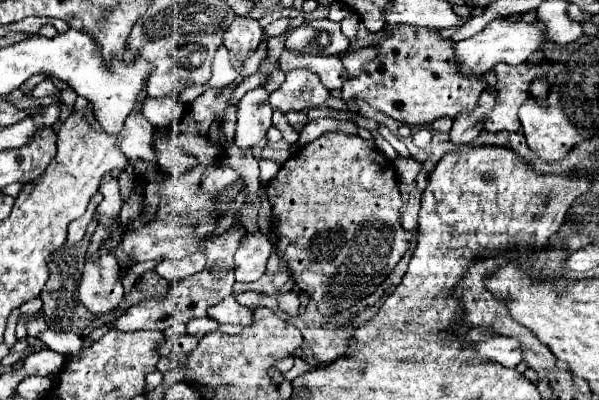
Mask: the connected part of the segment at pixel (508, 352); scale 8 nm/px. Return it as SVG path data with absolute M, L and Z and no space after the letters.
M495 336L495 338L487 338L485 342L477 342L475 350L489 358L495 360L507 368L515 368L521 360L523 360L523 352L521 352L521 344L515 338L503 338L503 336Z

